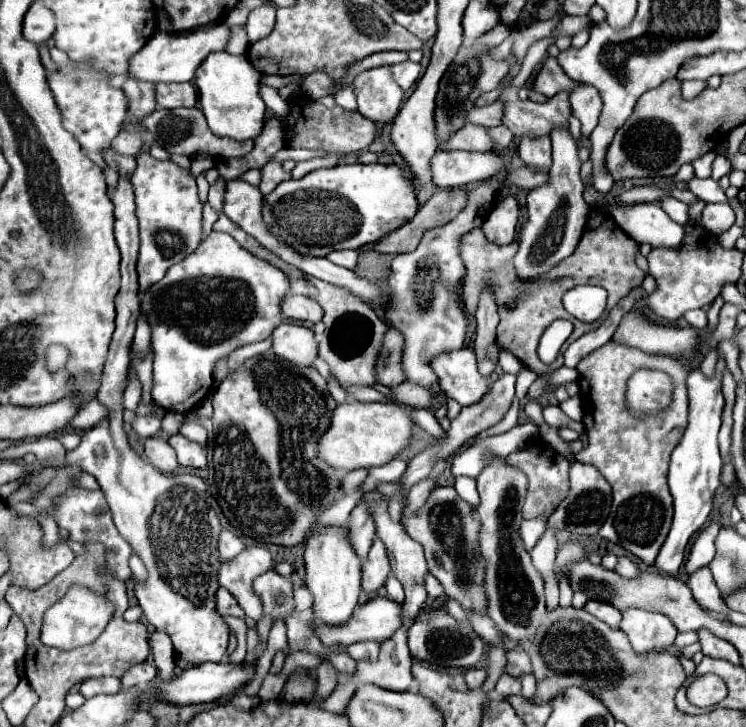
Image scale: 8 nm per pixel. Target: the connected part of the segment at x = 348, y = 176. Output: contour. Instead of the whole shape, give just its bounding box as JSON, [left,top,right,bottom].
[263,164,419,258]

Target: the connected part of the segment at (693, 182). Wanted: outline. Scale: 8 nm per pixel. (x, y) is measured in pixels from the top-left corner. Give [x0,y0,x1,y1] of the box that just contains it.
[687,177,728,203]

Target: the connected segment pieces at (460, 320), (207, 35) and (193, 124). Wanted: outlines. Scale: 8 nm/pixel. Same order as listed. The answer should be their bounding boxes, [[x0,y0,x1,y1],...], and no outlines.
[[385,182,493,386],[129,22,231,82],[141,108,253,158]]

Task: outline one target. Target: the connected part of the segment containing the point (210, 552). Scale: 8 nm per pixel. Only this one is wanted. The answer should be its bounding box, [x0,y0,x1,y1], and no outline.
[65,176,229,664]

